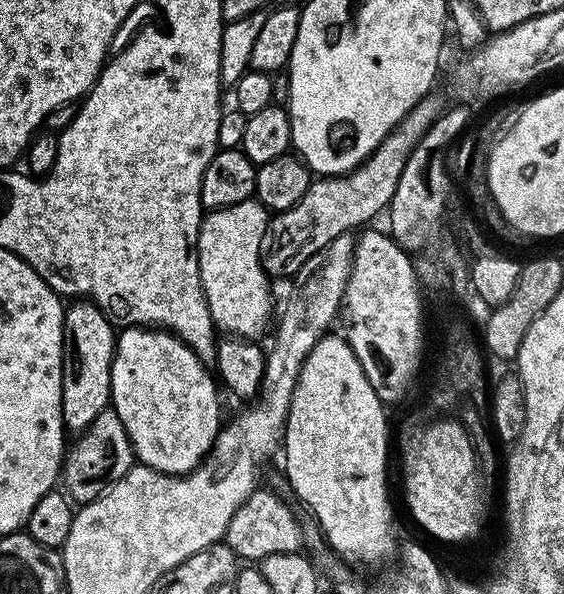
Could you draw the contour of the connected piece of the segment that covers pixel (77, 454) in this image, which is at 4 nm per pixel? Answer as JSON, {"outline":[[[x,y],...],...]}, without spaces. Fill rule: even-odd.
{"outline":[[[113,411],[100,414],[79,437],[82,438],[69,446],[64,457],[65,492],[75,502],[87,503],[96,500],[103,490],[121,480],[136,465],[136,454],[124,423]]]}

